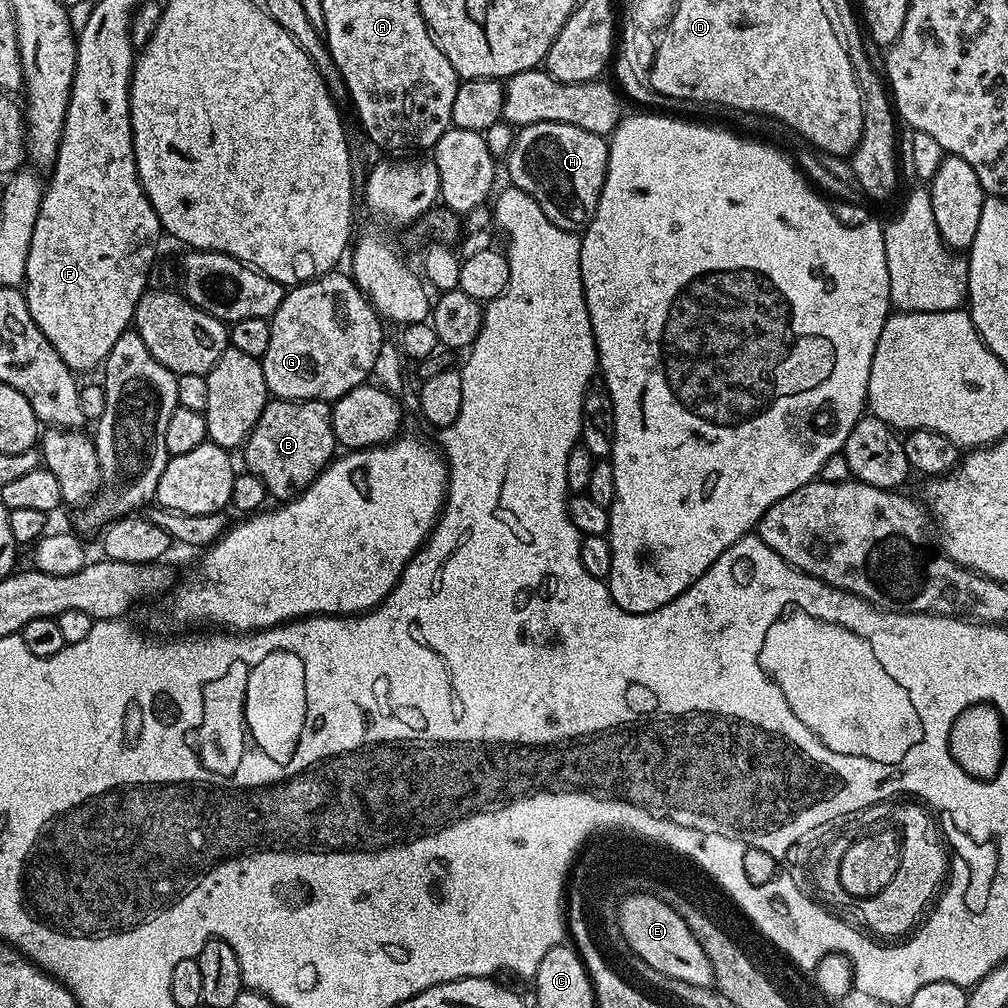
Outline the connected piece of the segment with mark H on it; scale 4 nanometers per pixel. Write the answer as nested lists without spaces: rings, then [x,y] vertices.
[[[538,122],[515,133],[516,141],[508,152],[508,176],[511,187],[526,190],[538,206],[554,222],[554,226],[562,226],[562,230],[583,233],[589,222],[596,216],[598,202],[602,194],[602,186],[608,173],[608,140],[598,134],[590,134],[590,130],[582,130],[578,126],[570,126],[562,122]]]

